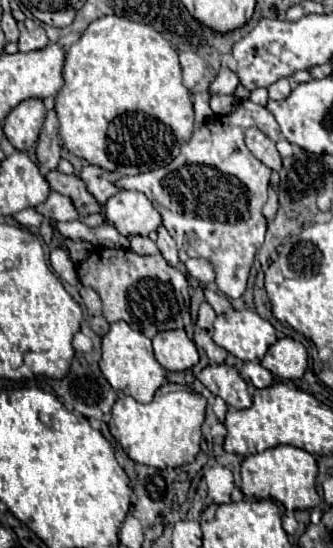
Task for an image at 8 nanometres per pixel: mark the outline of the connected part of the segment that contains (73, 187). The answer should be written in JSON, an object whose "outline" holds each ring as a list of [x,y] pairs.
{"outline":[[[52,170],[46,174],[46,180],[50,184],[52,190],[72,198],[74,206],[78,208],[78,212],[90,214],[90,212],[100,212],[100,204],[94,200],[94,196],[90,196],[86,184],[82,184],[82,178],[76,174],[62,174],[58,170]]]}

